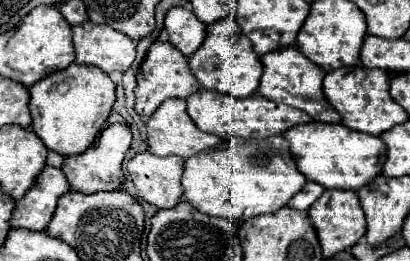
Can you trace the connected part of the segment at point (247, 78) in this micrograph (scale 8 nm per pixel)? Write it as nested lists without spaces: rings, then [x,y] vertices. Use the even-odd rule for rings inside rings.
[[[226,17],[208,25],[206,41],[190,57],[190,71],[204,89],[228,93],[234,97],[250,97],[260,85],[262,63],[260,57],[254,53],[252,43],[248,41],[248,37],[244,37],[242,29],[238,27],[236,19]]]

